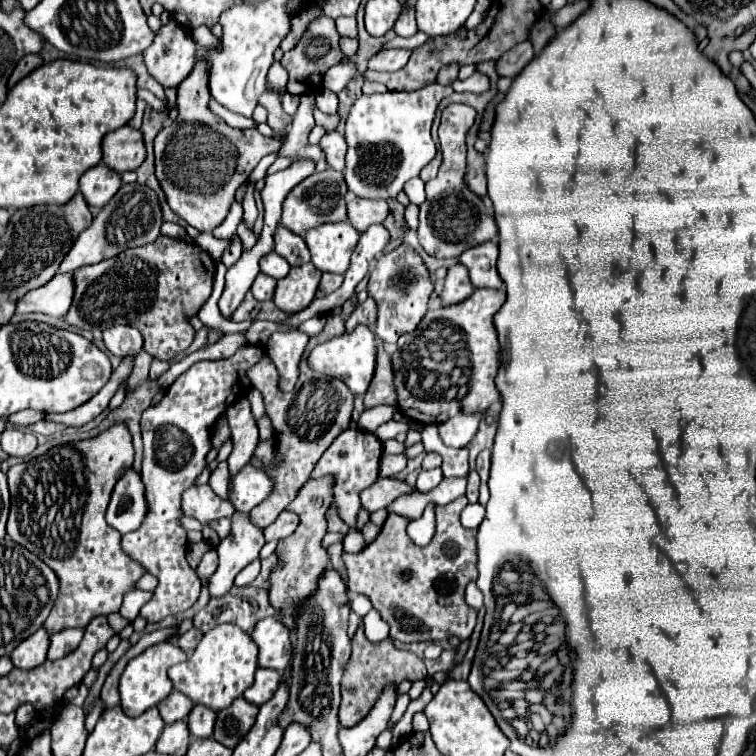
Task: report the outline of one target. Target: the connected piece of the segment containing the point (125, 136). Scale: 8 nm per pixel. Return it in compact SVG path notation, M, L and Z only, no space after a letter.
M122 126L114 132L108 132L102 142L102 152L102 162L118 174L136 170L146 158L142 132L130 126Z

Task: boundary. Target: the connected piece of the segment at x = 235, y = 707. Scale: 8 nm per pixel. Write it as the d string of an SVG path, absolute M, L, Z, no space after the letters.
M240 696L226 710L218 712L212 736L220 744L224 744L228 748L234 748L248 734L248 730L254 726L256 714L258 714L258 706L246 702Z

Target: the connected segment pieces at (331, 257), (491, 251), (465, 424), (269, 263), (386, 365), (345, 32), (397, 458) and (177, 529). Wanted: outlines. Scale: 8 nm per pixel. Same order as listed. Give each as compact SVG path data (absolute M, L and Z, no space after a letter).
M348 222L322 224L306 234L312 264L320 272L344 274L350 266L350 254L356 248L358 232Z
M484 242L458 256L458 262L468 268L470 282L474 288L502 288L504 282L496 272L498 246L494 242Z
M488 409L486 412L454 416L454 418L446 420L444 424L440 424L440 436L442 436L444 444L452 446L452 448L464 448L476 436L478 424L486 415L494 418L498 417L493 411Z
M272 250L270 254L262 256L262 260L260 260L260 270L262 270L264 274L280 280L280 278L284 278L284 276L288 274L290 264L288 264L280 254L276 254L276 252Z
M378 342L378 358L376 358L376 372L370 382L370 388L364 394L364 408L374 408L380 404L396 406L396 390L394 390L394 370L390 366L390 354Z
M340 16L336 20L336 28L338 28L340 36L352 36L352 38L358 36L358 32L356 32L356 18L354 16Z
M384 454L380 460L380 476L396 476L406 468L406 456L404 454Z
M248 344L226 360L200 360L192 364L166 390L160 404L150 406L142 416L142 482L146 486L148 514L138 530L122 536L122 548L158 578L152 598L140 610L140 616L144 616L148 622L160 622L166 616L184 612L198 600L202 582L186 562L187 531L180 526L182 494L186 488L194 486L198 474L206 468L204 458L212 448L210 428L242 390L252 388L246 370L262 358L262 352L262 348Z

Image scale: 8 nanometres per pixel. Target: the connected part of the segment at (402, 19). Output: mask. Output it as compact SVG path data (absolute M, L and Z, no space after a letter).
M402 10L396 24L394 24L394 30L398 36L412 36L418 32L416 28L416 16L414 16L414 10Z

